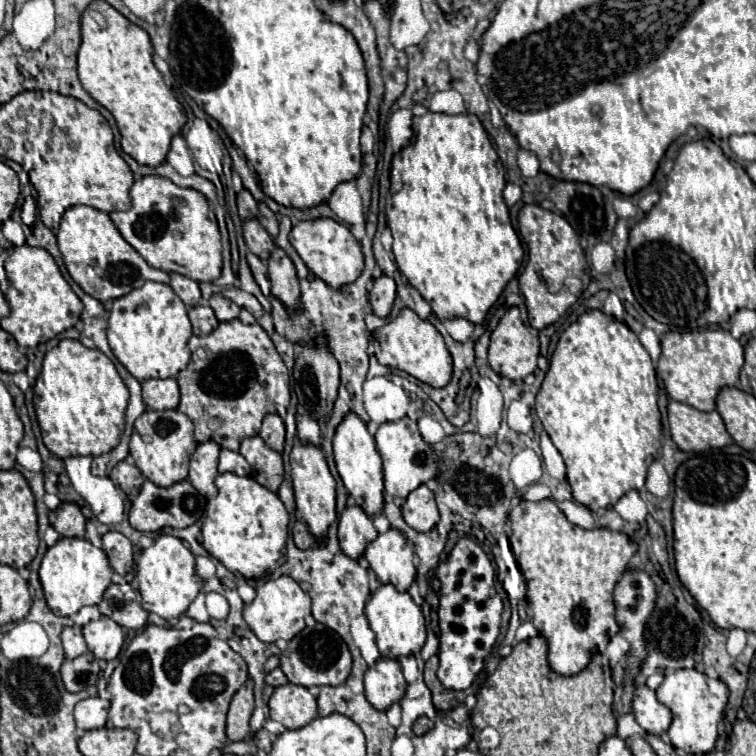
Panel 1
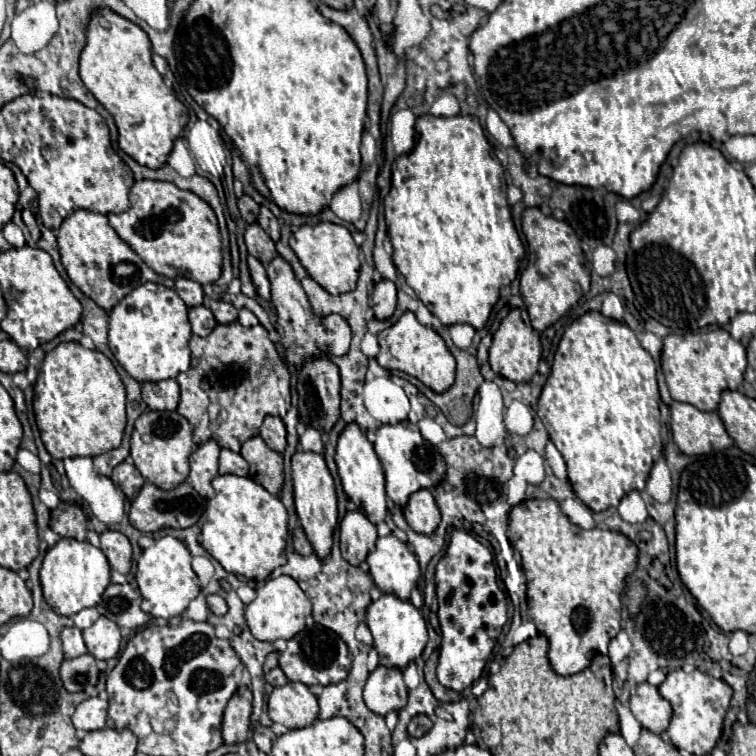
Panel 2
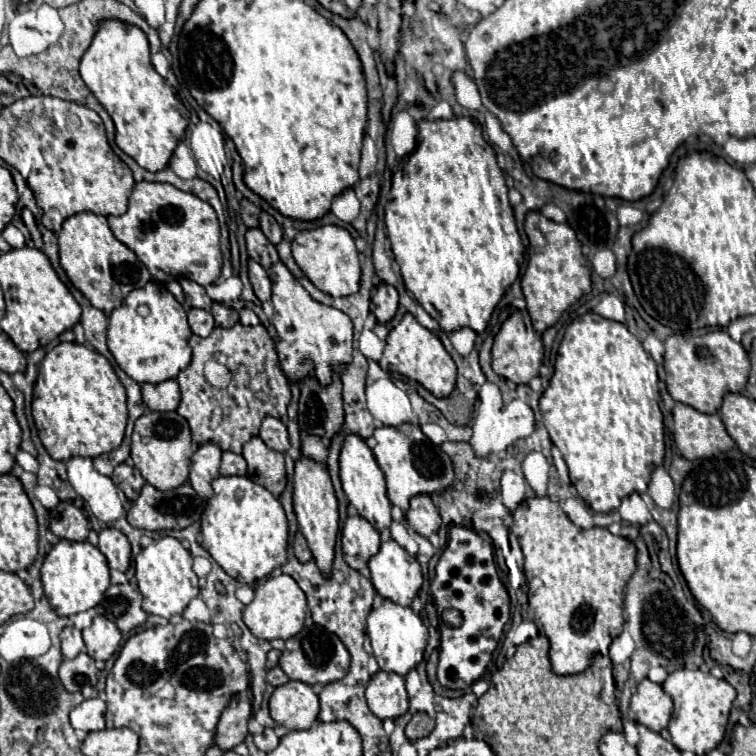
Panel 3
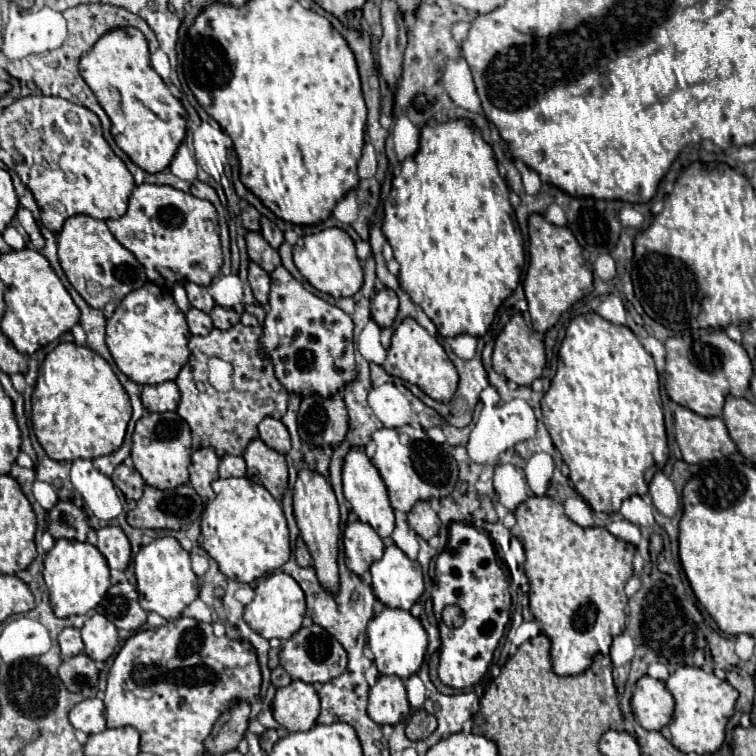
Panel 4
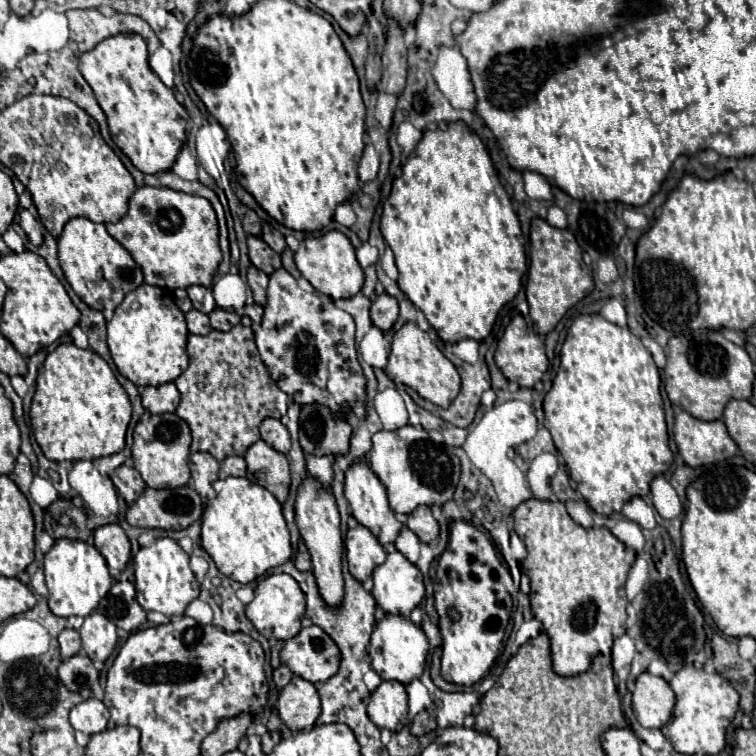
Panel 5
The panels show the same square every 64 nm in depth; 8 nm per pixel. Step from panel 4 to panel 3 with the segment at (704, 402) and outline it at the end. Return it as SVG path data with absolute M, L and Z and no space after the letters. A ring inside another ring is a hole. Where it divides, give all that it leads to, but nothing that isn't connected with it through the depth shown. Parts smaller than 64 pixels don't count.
M714 330L702 336L674 334L664 342L666 388L676 402L688 404L704 414L716 414L722 406L724 394L740 394L746 388L750 374L750 360L742 344L734 342L726 330Z

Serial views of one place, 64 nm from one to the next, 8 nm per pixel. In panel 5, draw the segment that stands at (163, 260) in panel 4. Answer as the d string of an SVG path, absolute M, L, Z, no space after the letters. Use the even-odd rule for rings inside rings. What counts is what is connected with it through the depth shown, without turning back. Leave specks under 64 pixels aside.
M142 186L132 194L126 216L116 224L106 224L106 230L142 268L144 282L158 288L178 290L192 284L210 286L222 261L214 208L208 200L186 192Z

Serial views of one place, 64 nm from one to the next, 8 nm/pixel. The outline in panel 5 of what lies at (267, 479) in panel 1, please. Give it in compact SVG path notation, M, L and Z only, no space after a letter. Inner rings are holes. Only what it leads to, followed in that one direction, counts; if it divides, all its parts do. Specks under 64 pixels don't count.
M258 440L256 444L248 448L248 452L244 454L244 460L248 466L246 478L270 490L274 498L280 504L284 504L288 498L290 482L292 482L288 458L276 452L272 446L268 446L264 440Z

